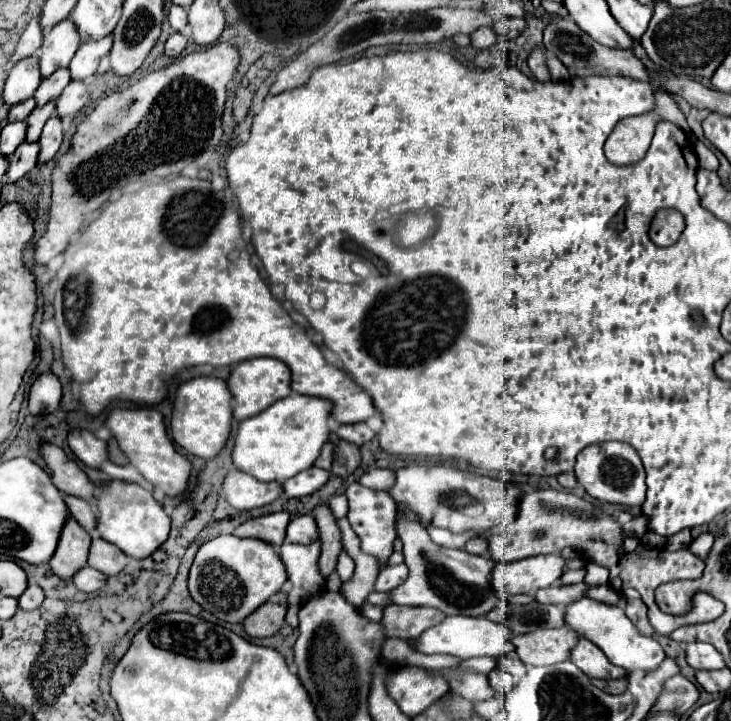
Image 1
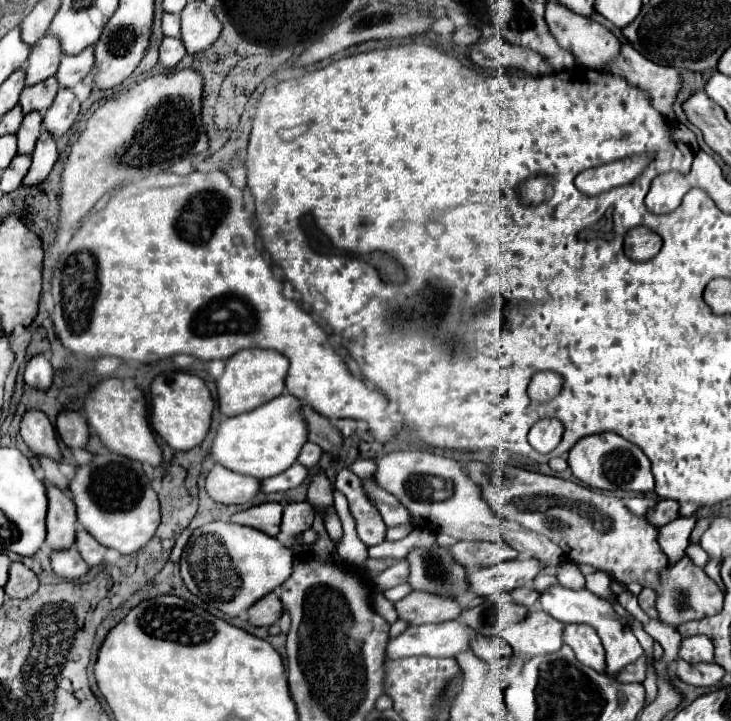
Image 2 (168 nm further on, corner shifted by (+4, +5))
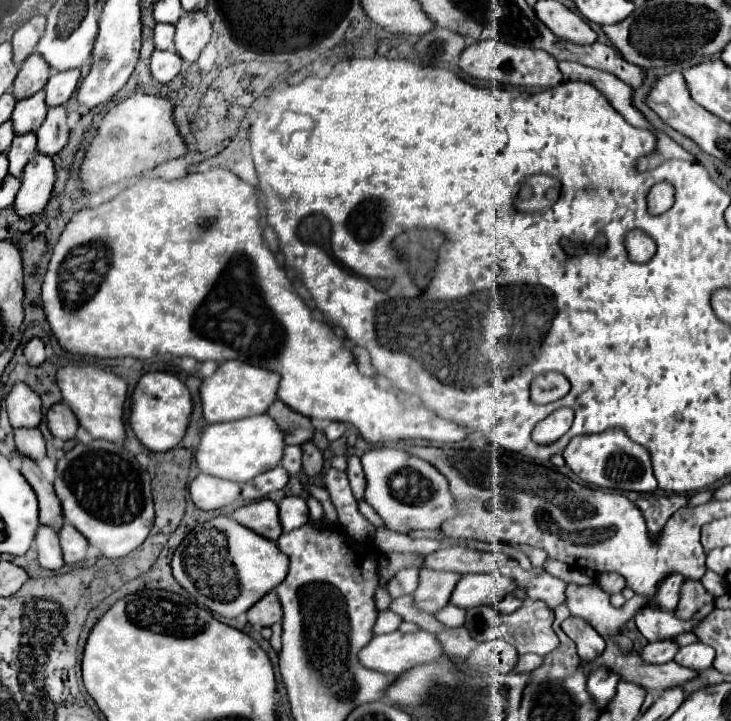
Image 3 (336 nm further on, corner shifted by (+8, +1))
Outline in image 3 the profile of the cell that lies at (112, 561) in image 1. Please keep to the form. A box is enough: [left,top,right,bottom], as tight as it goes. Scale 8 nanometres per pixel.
[59,525,89,565]

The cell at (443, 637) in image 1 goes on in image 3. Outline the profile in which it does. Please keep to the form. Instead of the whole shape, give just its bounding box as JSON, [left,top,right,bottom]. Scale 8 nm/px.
[359,631,441,675]

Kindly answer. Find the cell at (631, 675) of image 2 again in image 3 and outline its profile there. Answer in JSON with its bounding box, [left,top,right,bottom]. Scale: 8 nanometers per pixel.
[639,639,677,665]

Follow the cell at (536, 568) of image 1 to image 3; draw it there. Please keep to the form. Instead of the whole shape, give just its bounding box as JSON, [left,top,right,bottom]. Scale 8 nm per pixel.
[451,573,515,609]

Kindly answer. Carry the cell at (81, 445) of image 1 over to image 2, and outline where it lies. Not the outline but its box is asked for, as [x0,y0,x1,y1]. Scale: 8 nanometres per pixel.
[55,411,89,449]

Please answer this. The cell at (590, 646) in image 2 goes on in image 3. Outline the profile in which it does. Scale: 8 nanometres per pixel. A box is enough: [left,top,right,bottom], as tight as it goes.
[563,617,605,661]

